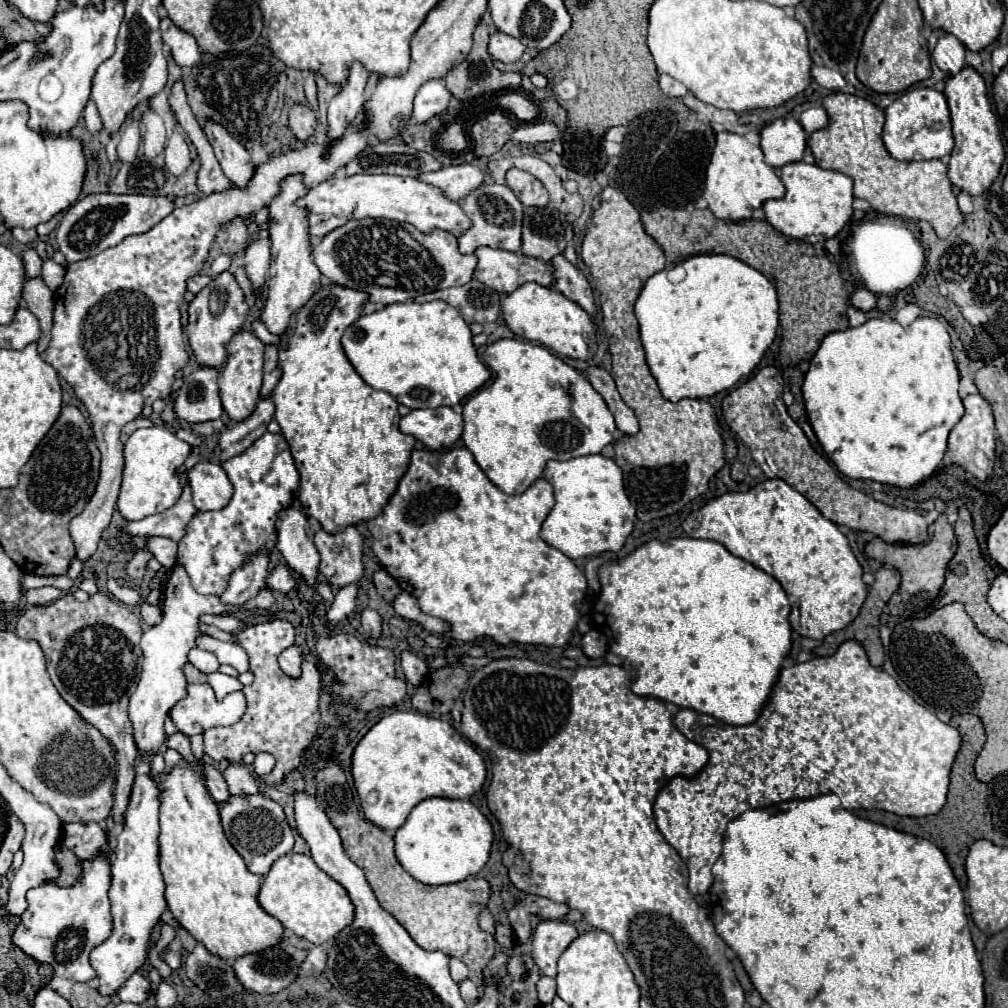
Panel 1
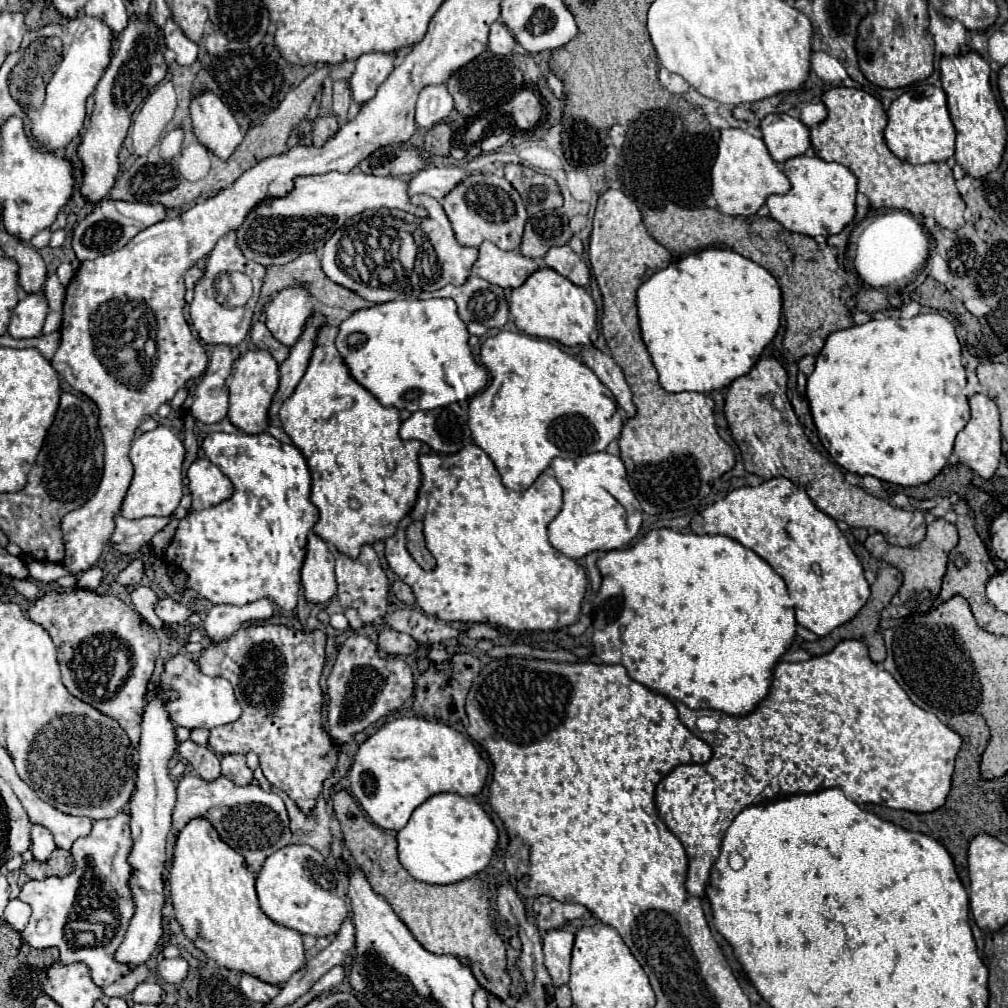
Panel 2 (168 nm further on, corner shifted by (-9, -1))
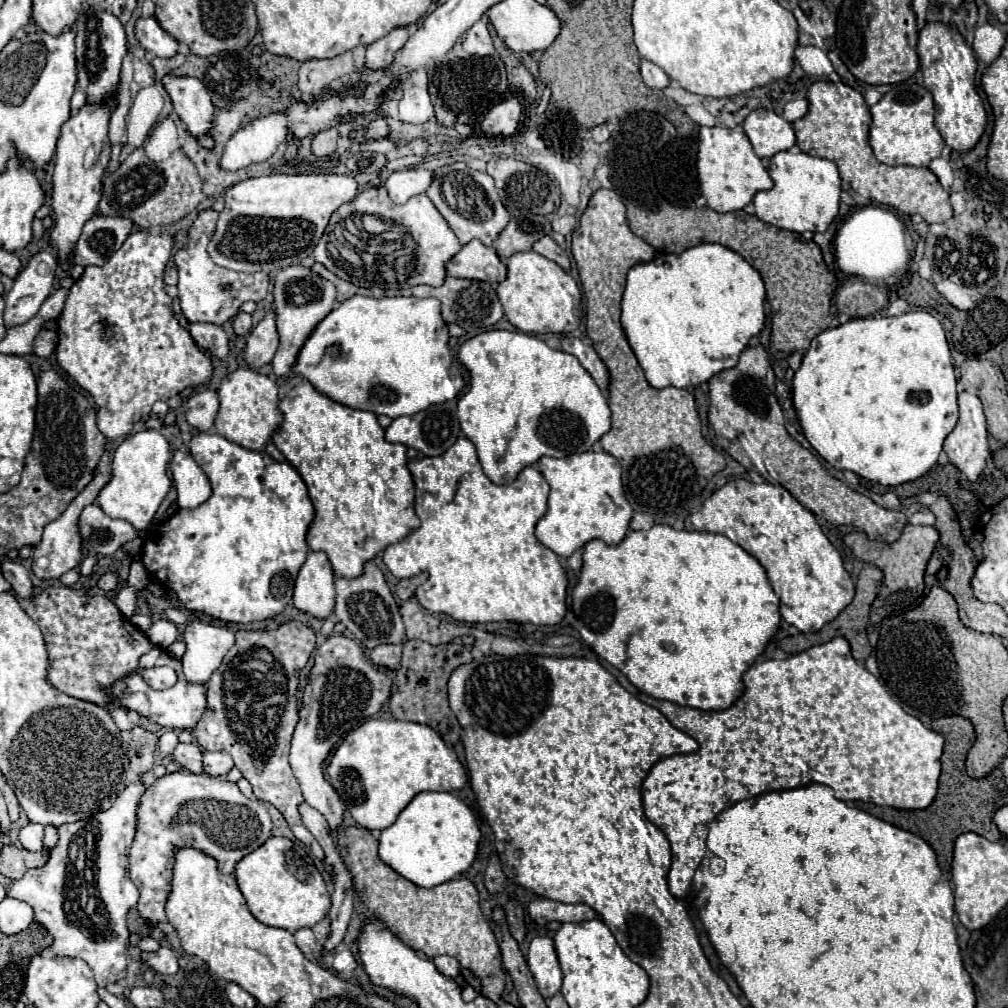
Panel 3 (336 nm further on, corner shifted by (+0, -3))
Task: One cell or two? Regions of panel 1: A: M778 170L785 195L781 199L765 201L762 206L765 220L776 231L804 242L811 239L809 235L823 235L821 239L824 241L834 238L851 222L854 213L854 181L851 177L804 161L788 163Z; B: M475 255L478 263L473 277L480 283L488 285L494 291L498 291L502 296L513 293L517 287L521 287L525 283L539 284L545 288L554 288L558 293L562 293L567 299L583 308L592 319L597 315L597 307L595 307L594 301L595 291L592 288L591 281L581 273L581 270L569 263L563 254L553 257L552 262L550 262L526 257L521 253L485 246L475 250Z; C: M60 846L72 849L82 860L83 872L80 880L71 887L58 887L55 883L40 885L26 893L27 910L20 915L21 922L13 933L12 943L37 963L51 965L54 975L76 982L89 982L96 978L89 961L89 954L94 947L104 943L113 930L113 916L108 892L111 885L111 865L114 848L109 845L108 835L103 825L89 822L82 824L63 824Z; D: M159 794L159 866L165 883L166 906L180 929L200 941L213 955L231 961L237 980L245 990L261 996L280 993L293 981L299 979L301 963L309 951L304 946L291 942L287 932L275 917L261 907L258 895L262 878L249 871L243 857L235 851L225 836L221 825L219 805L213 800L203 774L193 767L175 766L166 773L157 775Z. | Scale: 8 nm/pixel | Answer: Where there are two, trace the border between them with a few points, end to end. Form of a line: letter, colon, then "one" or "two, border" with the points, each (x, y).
A: one
B: two, border (552, 262), (555, 274), (554, 287)
C: two, border (82, 861), (103, 855), (109, 862)
D: two, border (286, 932), (276, 943), (257, 952), (242, 954), (231, 961)

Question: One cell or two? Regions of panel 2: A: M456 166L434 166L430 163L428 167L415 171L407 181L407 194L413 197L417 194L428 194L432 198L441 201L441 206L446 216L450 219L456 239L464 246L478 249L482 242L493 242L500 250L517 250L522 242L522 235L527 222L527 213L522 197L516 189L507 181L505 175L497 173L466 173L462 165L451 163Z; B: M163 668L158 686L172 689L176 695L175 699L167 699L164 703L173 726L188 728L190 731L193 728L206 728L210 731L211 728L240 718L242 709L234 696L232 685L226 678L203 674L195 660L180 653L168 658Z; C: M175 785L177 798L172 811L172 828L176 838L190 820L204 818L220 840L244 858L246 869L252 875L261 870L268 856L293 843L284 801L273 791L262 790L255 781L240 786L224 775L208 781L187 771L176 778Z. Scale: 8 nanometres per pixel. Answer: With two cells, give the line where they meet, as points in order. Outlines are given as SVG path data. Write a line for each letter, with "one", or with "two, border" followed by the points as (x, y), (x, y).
A: two, border (467, 173), (453, 186), (441, 200)
B: one
C: one

